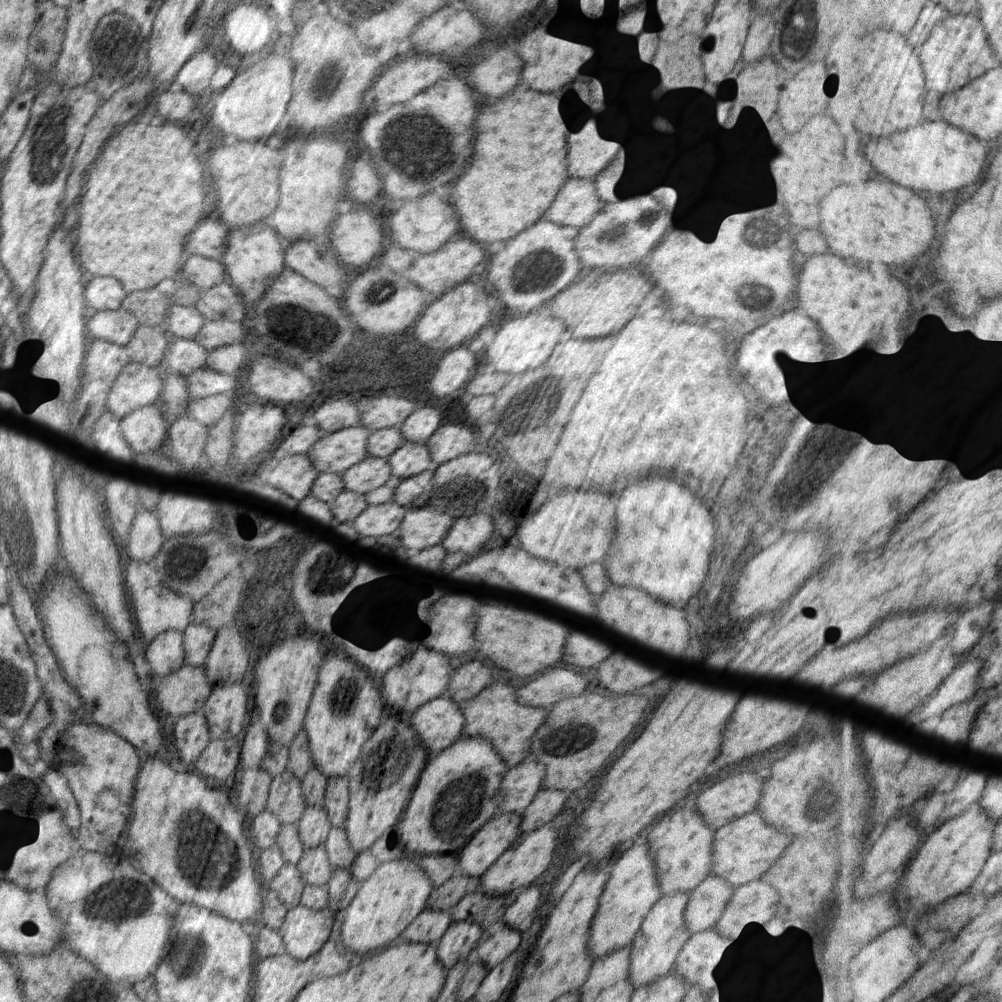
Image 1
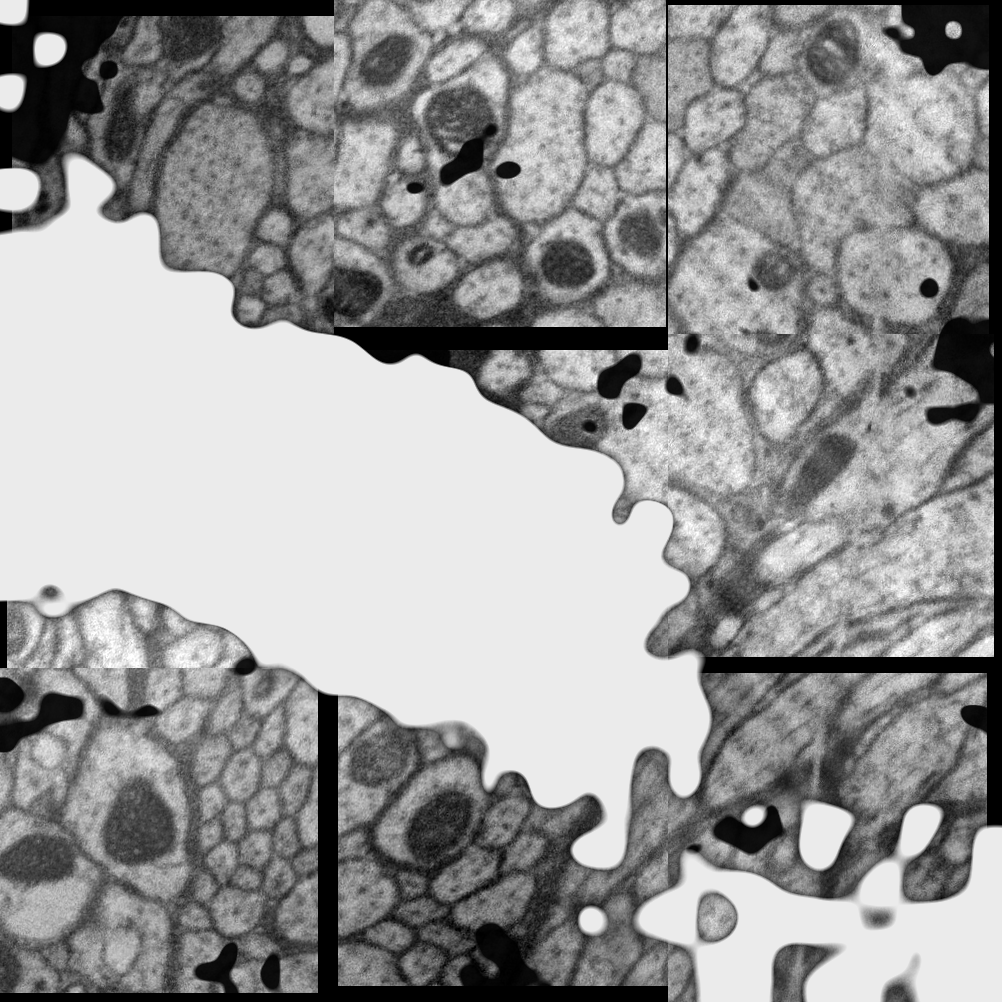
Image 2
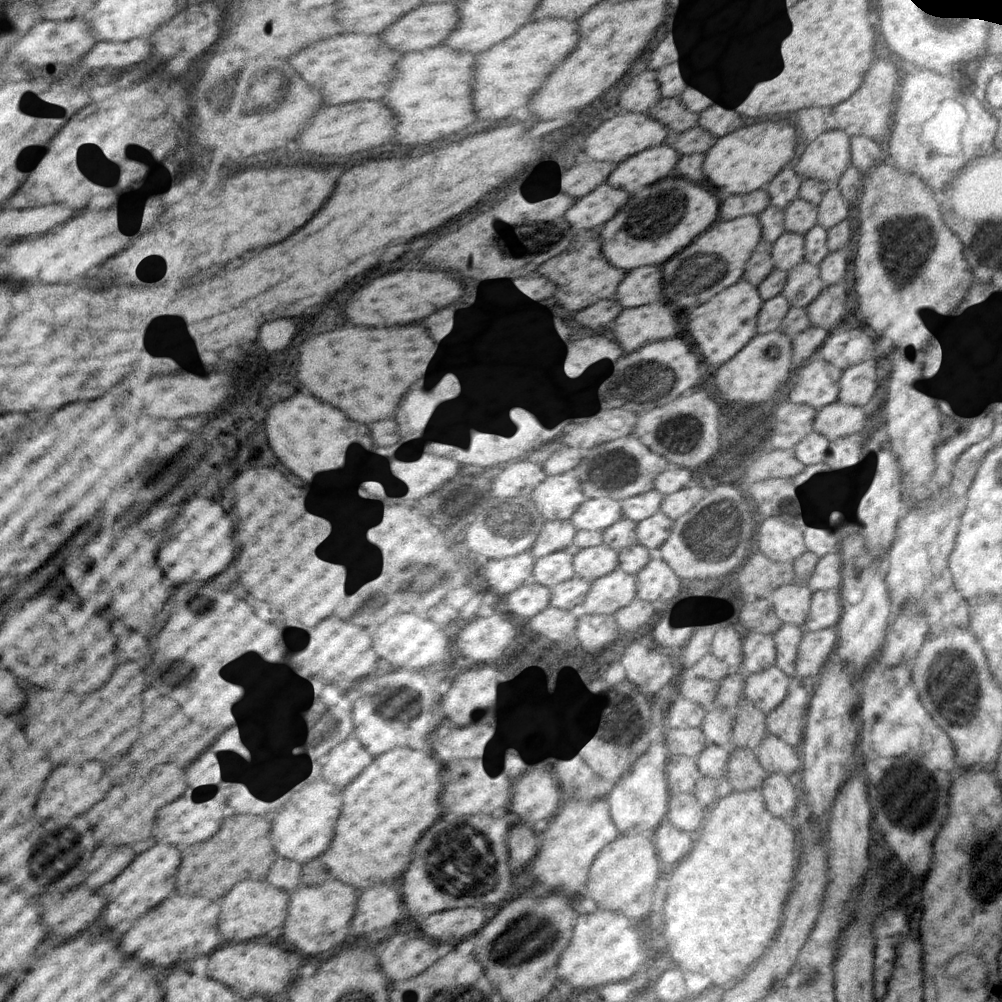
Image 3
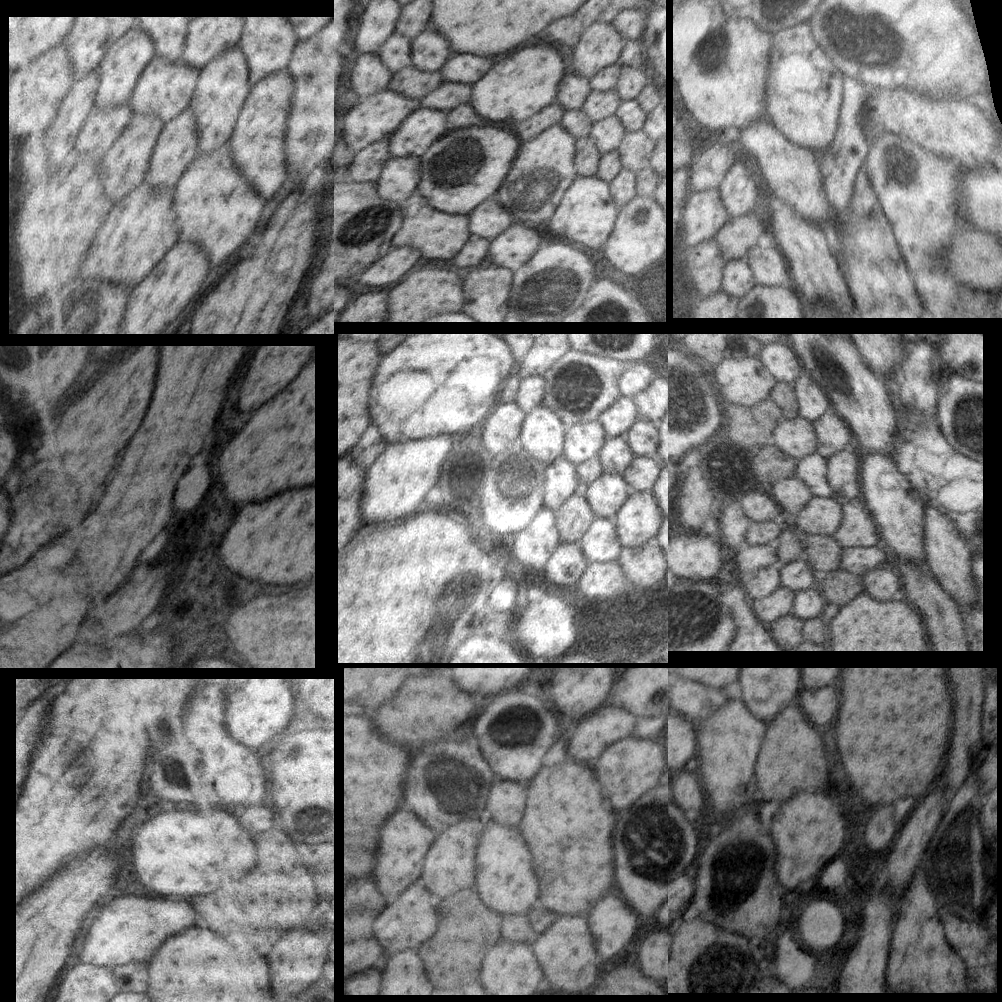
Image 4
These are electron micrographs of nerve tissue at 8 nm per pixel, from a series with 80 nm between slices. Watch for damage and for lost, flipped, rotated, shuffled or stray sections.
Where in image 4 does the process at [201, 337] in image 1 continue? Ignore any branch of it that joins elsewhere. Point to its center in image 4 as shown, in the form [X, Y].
[778, 602]

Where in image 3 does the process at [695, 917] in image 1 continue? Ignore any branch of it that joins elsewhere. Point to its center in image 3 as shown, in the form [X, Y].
[429, 24]

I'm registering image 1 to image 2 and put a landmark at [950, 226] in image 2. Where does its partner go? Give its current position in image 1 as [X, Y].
[920, 175]

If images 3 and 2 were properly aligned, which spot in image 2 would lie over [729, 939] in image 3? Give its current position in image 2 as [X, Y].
[203, 152]

